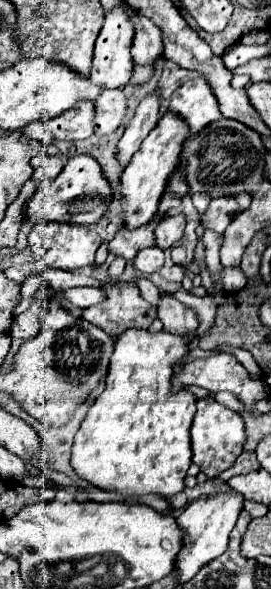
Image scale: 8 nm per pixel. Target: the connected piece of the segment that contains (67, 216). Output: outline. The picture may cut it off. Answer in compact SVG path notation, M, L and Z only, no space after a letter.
M74 156L68 158L66 166L52 182L38 186L36 194L24 204L24 218L30 220L32 226L46 222L94 224L104 216L110 200L110 184L100 174L98 162L94 162L90 156Z

